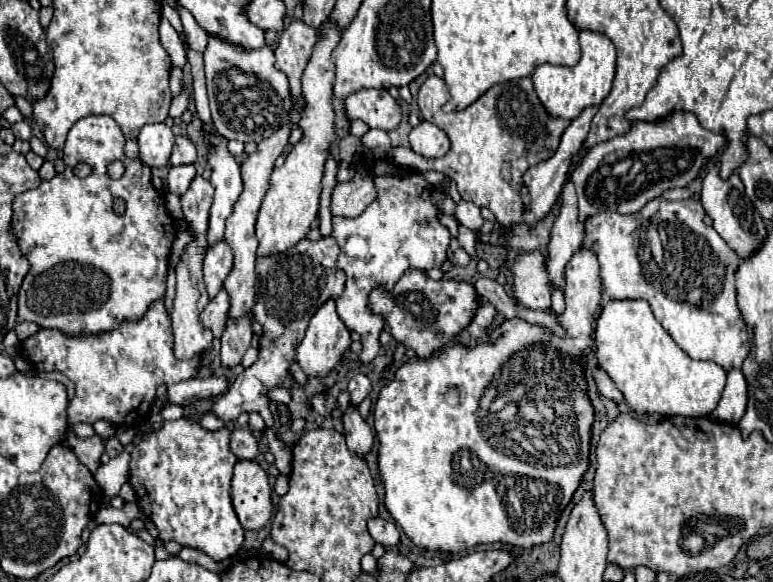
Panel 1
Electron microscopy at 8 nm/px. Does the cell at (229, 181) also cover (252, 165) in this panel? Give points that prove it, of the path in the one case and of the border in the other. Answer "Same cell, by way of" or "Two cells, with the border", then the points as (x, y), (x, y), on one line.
Two cells, with the border (224, 239), (227, 218), (232, 214), (233, 206), (243, 191), (239, 160)

